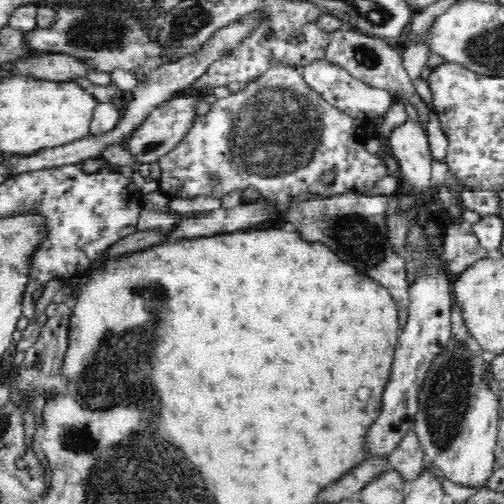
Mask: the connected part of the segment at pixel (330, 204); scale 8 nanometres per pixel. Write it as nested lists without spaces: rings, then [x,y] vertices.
[[[350,192],[334,198],[318,196],[312,202],[292,204],[288,212],[282,216],[282,220],[292,222],[300,230],[302,238],[310,238],[310,242],[322,242],[330,246],[344,262],[358,266],[358,270],[366,272],[366,276],[386,286],[396,300],[400,314],[400,330],[404,330],[410,318],[410,286],[406,278],[406,262],[402,256],[394,254],[388,242],[386,212],[388,212],[388,198]]]

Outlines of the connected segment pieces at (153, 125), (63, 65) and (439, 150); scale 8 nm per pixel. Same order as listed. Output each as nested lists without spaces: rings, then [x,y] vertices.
[[[182,92],[182,94],[176,94],[172,100],[160,104],[150,116],[146,116],[144,122],[138,126],[138,130],[132,132],[132,136],[130,136],[126,146],[128,146],[130,154],[136,158],[136,162],[142,168],[148,168],[150,164],[156,164],[160,158],[164,158],[168,152],[172,152],[184,140],[184,136],[188,134],[188,130],[192,126],[192,120],[198,116],[194,112],[194,104],[200,98],[204,98],[200,92]]]
[[[44,54],[40,58],[18,62],[10,72],[14,76],[46,82],[72,82],[76,78],[86,78],[88,70],[92,68],[68,54]]]
[[[416,78],[412,80],[412,84],[416,86],[416,92],[420,94],[420,98],[424,100],[424,104],[428,106],[430,110],[430,122],[426,126],[426,134],[428,134],[428,144],[430,144],[430,152],[432,152],[432,158],[434,160],[444,160],[446,162],[446,156],[448,156],[448,136],[444,134],[442,126],[440,126],[440,120],[432,108],[432,92],[430,92],[430,84],[428,80],[422,80],[422,78]]]

